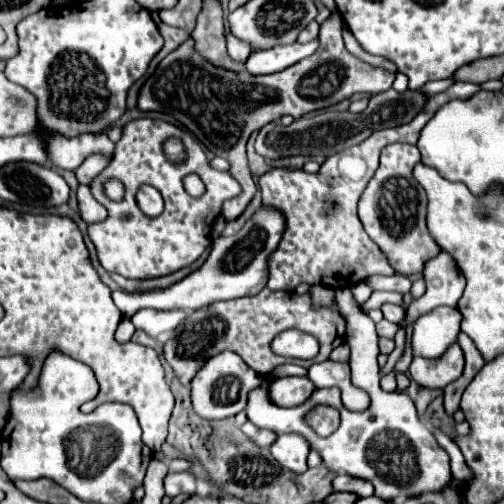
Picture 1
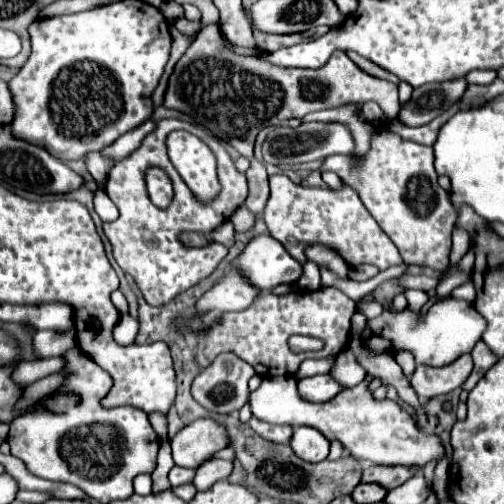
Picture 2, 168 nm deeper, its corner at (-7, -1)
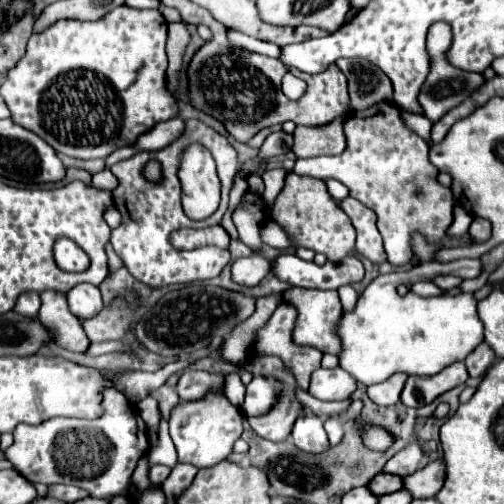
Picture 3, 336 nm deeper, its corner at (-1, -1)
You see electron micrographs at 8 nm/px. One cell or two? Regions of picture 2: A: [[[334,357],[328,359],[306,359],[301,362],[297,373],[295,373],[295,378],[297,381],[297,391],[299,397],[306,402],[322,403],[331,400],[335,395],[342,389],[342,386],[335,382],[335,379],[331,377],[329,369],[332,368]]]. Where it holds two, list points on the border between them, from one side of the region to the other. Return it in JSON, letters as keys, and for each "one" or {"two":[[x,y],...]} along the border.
{"A":{"two":[[328,373],[304,376],[298,379]]}}

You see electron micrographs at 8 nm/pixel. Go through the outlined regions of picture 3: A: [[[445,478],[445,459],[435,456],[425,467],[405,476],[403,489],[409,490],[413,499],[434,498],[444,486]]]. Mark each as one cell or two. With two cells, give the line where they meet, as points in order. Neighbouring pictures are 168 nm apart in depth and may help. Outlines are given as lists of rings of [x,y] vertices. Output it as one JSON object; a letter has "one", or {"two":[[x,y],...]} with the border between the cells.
{"A":"one"}

